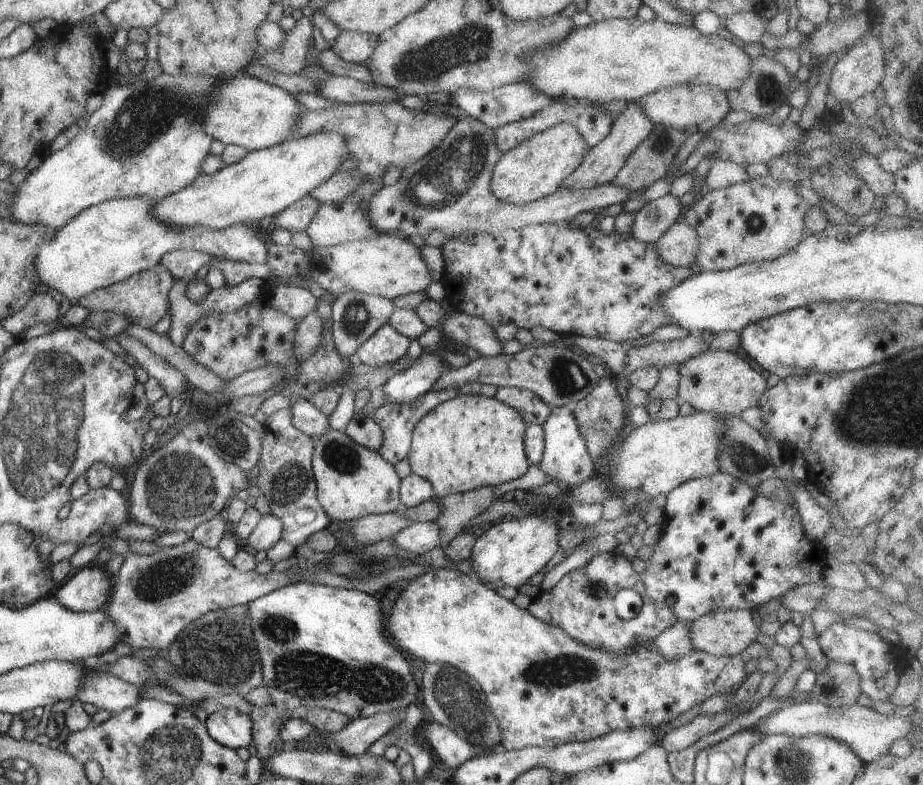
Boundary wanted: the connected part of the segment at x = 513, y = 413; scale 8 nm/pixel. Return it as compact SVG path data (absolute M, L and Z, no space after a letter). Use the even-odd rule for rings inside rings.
M498 387L489 398L457 393L429 410L413 427L406 456L410 472L426 478L437 498L513 480L528 467L524 450L526 425L541 425L551 409L530 390L517 387Z

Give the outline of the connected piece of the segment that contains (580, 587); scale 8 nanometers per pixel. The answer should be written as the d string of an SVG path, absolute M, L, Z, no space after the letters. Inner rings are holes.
M599 551L583 566L564 574L552 588L540 590L530 599L526 610L531 616L561 628L565 634L569 634L569 638L575 638L585 646L597 646L597 650L621 656L633 650L633 646L643 646L647 641L651 641L677 619L669 609L655 606L645 596L637 575L631 569L630 560L627 558L614 551ZM621 588L635 589L642 598L643 604L637 616L629 620L620 619L614 611L612 598Z

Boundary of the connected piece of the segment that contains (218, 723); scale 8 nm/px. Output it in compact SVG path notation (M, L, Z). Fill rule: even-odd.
M219 707L219 710L207 715L204 726L217 744L233 750L247 748L252 741L251 719L237 710Z

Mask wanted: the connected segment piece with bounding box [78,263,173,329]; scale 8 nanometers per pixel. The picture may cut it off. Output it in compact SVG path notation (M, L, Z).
M157 263L149 270L141 270L132 274L125 280L110 284L105 288L95 289L85 296L78 298L78 305L90 311L111 311L123 314L133 325L143 329L150 329L169 312L169 300L167 294L172 286L171 272L162 264Z

